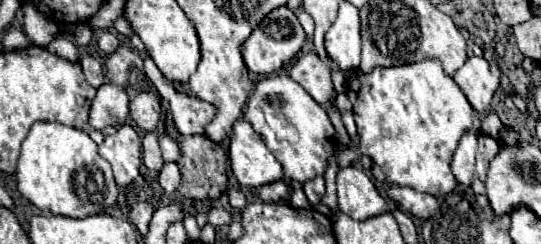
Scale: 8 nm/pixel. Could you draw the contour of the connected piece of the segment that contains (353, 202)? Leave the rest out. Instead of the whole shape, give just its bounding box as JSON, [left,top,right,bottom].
[337,167,389,219]

